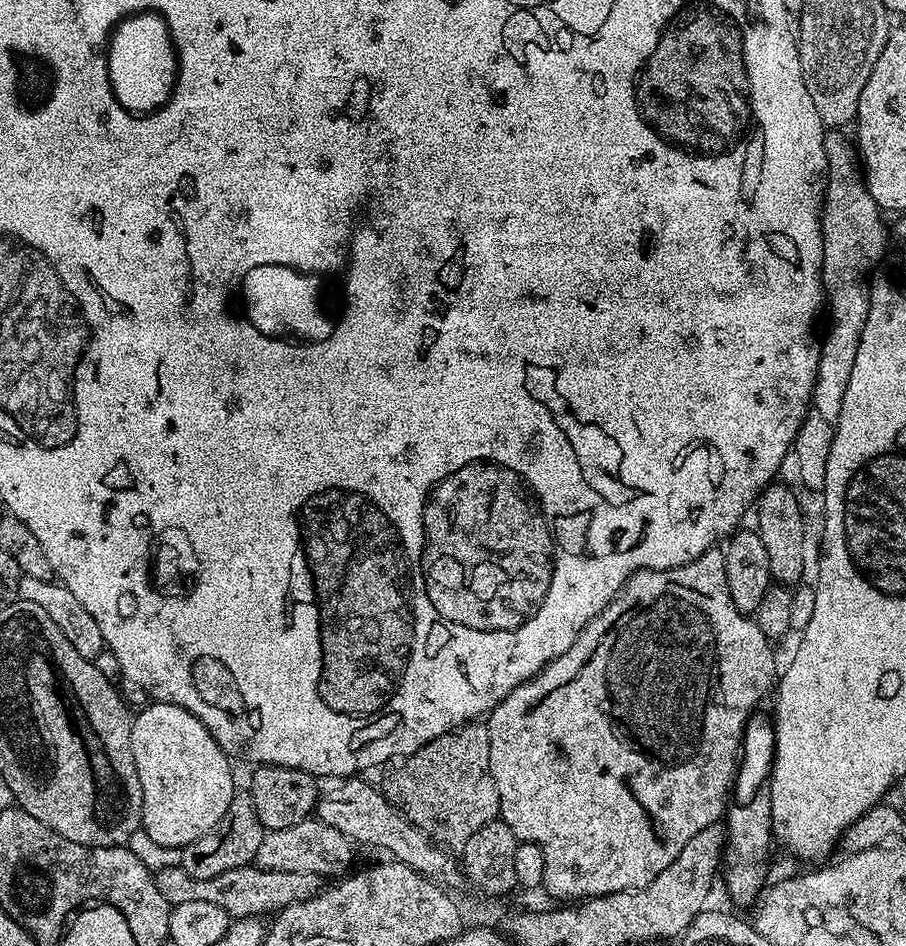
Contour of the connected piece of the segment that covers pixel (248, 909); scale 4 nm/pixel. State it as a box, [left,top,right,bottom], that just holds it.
[155,866,322,918]

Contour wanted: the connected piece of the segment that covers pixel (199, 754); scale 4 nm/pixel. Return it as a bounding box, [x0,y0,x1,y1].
[132,702,238,849]

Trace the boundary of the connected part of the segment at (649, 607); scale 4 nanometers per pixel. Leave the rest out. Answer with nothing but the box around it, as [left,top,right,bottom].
[486,547,778,902]

